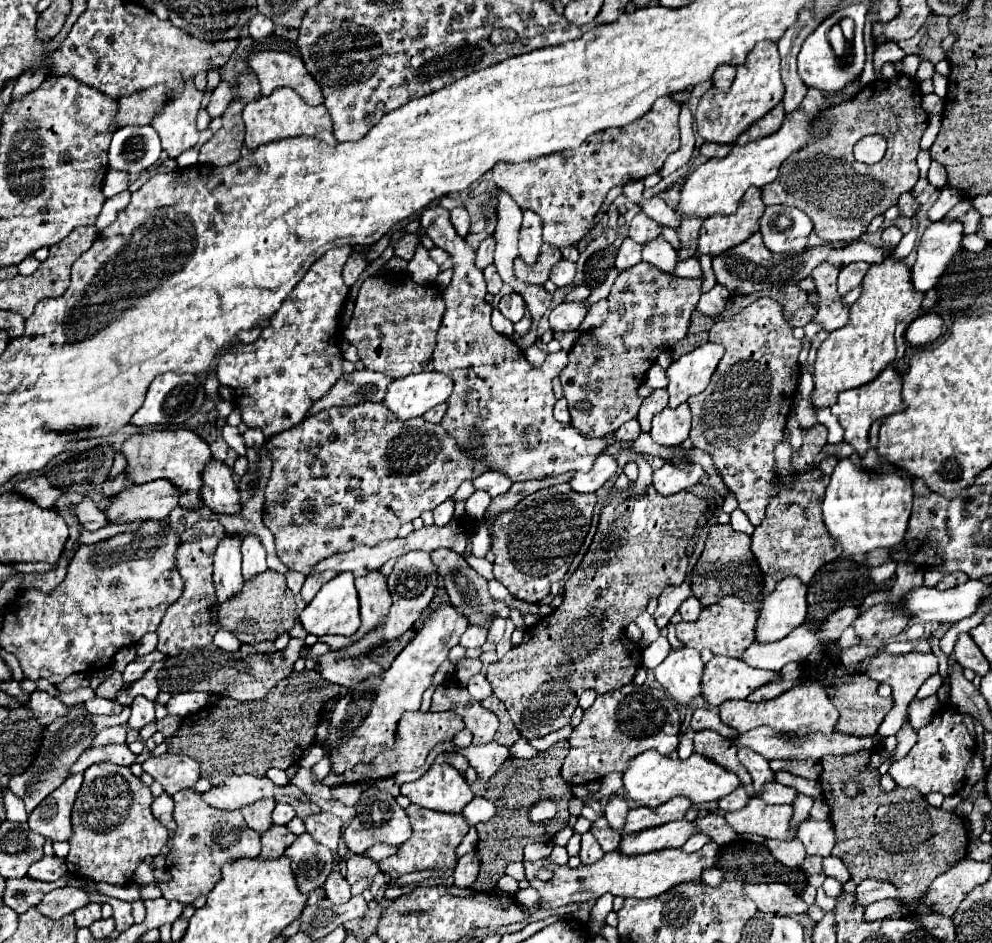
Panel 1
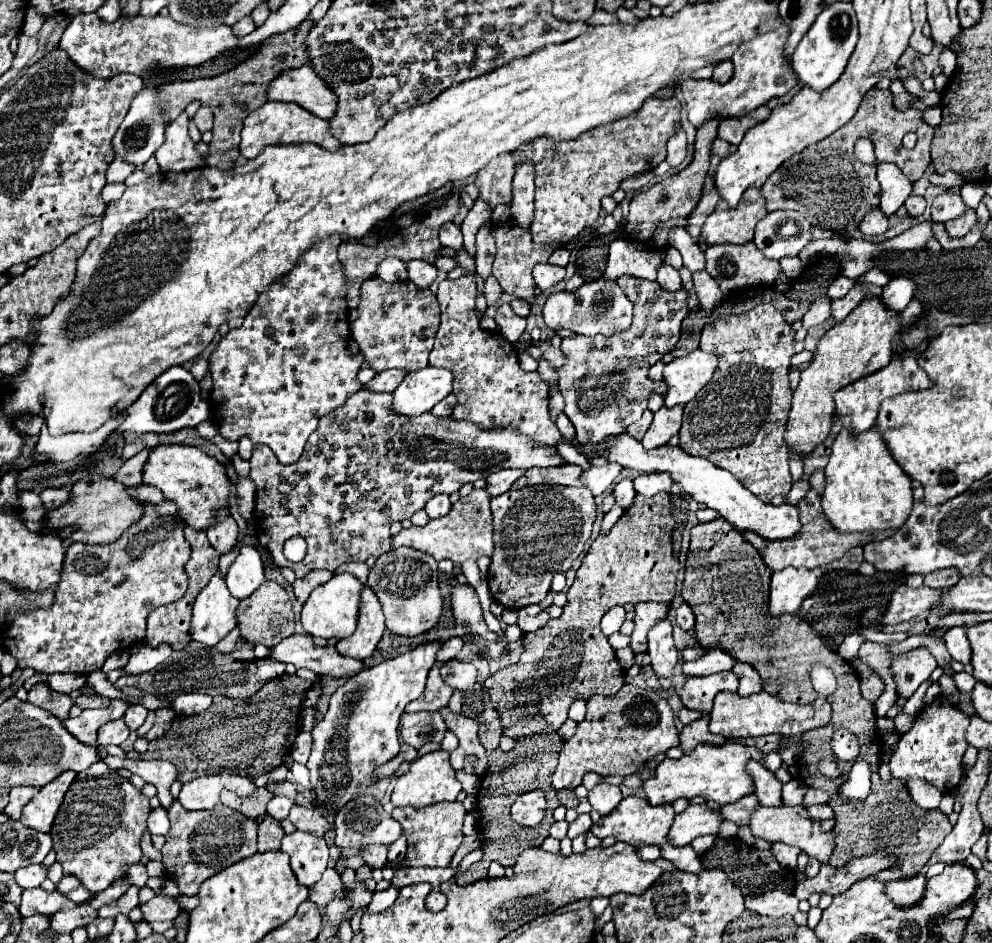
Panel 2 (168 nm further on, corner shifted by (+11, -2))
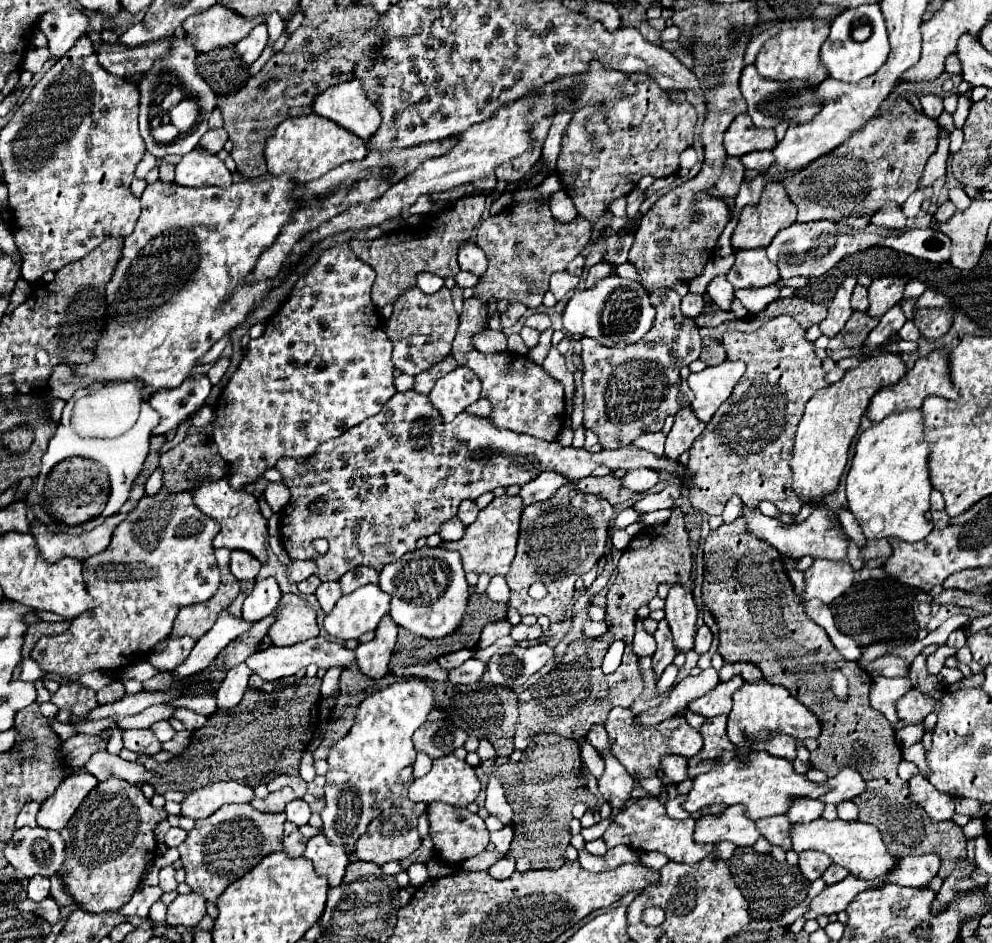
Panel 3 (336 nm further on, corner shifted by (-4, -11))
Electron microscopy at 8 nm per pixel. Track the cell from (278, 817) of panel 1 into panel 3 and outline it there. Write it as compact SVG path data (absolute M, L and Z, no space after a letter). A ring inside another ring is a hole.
M293 800L293 802L289 802L287 808L285 808L285 814L287 814L287 820L293 822L295 826L307 824L309 816L311 816L309 804L305 800Z

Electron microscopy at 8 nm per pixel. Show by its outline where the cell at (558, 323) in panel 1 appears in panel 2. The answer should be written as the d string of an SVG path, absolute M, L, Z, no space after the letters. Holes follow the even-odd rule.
M600 277L594 281L582 283L582 287L576 289L574 293L570 293L570 291L552 293L544 303L542 317L550 329L570 329L570 331L574 331L578 335L586 335L586 337L594 337L594 335L612 337L630 327L632 303L614 279Z

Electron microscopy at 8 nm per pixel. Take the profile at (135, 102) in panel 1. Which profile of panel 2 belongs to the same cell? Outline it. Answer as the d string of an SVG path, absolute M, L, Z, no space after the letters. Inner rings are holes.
M302 21L298 27L286 31L286 33L278 33L268 37L260 51L256 55L252 55L250 59L246 59L244 63L240 63L236 69L222 73L218 77L212 79L196 79L196 81L176 81L176 83L166 83L162 87L160 99L162 99L162 109L168 115L168 119L176 119L178 113L190 103L190 101L202 101L202 105L210 107L210 111L214 113L214 124L211 130L212 140L209 143L210 155L206 157L206 165L208 167L218 167L218 169L230 169L236 161L238 153L238 145L240 145L240 131L242 131L242 123L248 117L250 111L262 107L268 97L266 97L266 89L270 87L270 83L288 69L300 67L304 63L310 61L310 55L306 51L306 37L312 29L312 21Z

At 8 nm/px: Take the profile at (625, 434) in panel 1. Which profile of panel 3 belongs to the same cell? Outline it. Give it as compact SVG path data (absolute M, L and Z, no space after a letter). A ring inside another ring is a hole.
M469 298L463 302L463 312L459 316L459 330L453 340L451 356L457 366L471 368L481 380L481 398L491 402L491 414L487 416L495 428L507 428L521 434L531 434L547 442L555 442L561 426L565 422L565 396L563 384L553 380L541 366L523 356L523 366L515 366L519 354L515 352L495 352L483 354L475 350L473 336L487 328L487 306L479 298Z

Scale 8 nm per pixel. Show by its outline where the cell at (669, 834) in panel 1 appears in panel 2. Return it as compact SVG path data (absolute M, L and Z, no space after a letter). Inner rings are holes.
M690 805L682 813L676 815L674 825L668 833L672 845L688 845L700 835L718 835L722 827L722 813L720 809L712 809L704 805Z

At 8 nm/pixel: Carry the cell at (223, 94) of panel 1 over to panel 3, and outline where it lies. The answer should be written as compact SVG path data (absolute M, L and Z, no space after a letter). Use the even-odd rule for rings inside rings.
M211 128L211 130L207 130L207 132L203 134L203 138L201 138L199 144L201 144L207 152L217 154L217 152L223 148L225 142L227 142L227 132L225 132L223 128Z

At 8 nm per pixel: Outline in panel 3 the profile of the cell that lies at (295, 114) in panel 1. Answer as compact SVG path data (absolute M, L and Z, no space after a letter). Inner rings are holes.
M317 114L283 120L275 128L275 132L267 138L267 144L265 144L267 170L273 176L289 172L301 184L321 178L323 174L341 166L343 162L363 160L365 156L367 156L367 148L365 148L365 142L359 140L359 136L351 134L349 130L345 130L345 128L337 126L335 122L331 122L323 116L317 116Z

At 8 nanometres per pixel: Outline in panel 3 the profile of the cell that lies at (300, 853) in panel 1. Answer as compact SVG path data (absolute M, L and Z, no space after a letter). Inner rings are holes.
M317 834L317 836L309 838L303 856L311 858L315 872L319 876L329 878L331 888L341 884L341 880L345 876L345 868L349 864L349 856L343 846L335 846L323 834Z

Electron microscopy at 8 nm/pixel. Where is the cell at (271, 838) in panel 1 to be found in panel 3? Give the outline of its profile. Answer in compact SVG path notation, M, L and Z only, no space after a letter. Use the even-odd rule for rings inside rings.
M285 822L285 834L283 834L283 852L291 858L301 856L305 850L307 838L299 832L299 828L291 822Z

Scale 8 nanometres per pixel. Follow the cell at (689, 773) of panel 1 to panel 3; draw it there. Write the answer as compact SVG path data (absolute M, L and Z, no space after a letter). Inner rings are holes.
M751 750L749 754L735 756L729 762L721 762L715 758L709 772L693 778L693 788L687 794L683 808L687 812L697 812L703 806L709 806L715 802L723 802L727 806L743 804L747 810L747 818L757 820L757 818L765 818L765 816L785 814L789 800L795 796L819 798L825 792L827 790L821 784L815 784L815 782L807 780L803 774L793 772L793 766L789 760L771 756L769 752Z

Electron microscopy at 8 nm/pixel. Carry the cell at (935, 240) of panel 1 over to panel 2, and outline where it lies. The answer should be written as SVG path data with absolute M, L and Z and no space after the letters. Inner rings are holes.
M894 277L882 291L880 299L884 303L884 307L888 311L894 311L894 313L900 313L912 299L914 295L914 287L908 279L900 279L900 277Z

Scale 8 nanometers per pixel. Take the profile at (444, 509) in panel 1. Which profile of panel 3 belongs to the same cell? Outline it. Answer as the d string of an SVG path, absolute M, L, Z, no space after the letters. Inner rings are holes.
M463 500L463 504L459 504L457 518L459 518L465 526L469 526L469 524L477 518L477 512L479 512L479 508L475 506L473 500Z

